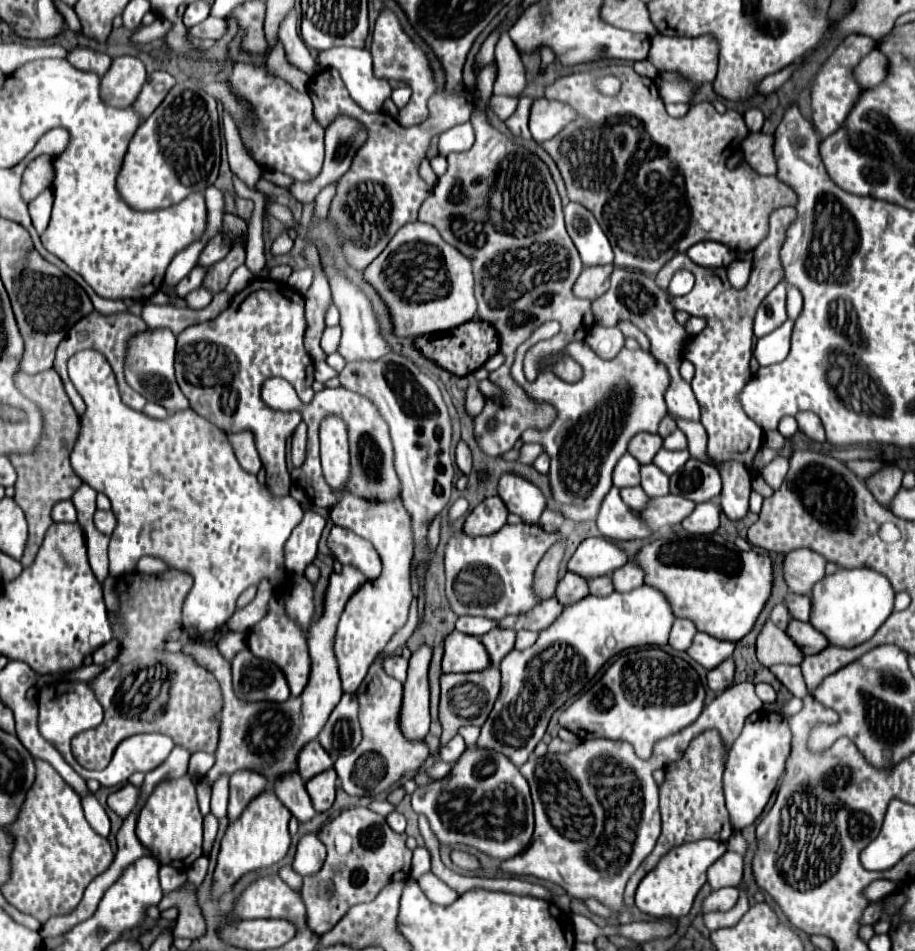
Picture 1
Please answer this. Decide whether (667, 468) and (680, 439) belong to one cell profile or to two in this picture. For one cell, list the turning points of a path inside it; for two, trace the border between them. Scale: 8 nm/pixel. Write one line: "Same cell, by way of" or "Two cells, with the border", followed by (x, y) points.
Two cells, with the border (663, 447), (673, 451), (688, 449)

